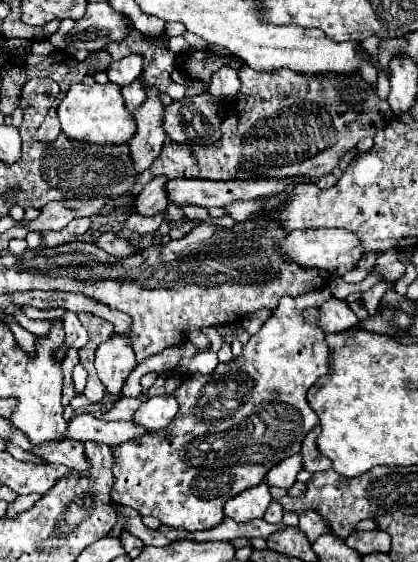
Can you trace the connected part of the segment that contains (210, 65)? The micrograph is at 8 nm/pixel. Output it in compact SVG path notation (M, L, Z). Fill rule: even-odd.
M189 50L183 54L177 54L175 58L175 68L179 72L183 72L185 76L193 78L193 80L201 80L205 82L205 90L209 88L211 82L211 74L215 74L219 68L223 66L231 66L235 70L243 68L243 62L235 56L217 56L209 50Z

